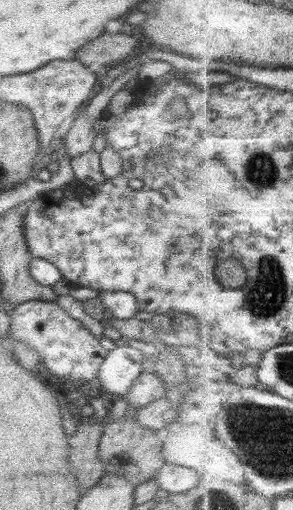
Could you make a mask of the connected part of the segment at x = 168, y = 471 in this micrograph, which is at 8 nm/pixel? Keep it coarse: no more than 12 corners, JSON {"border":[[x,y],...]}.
{"border":[[166,464],[155,485],[178,494],[198,483],[195,466]]}

